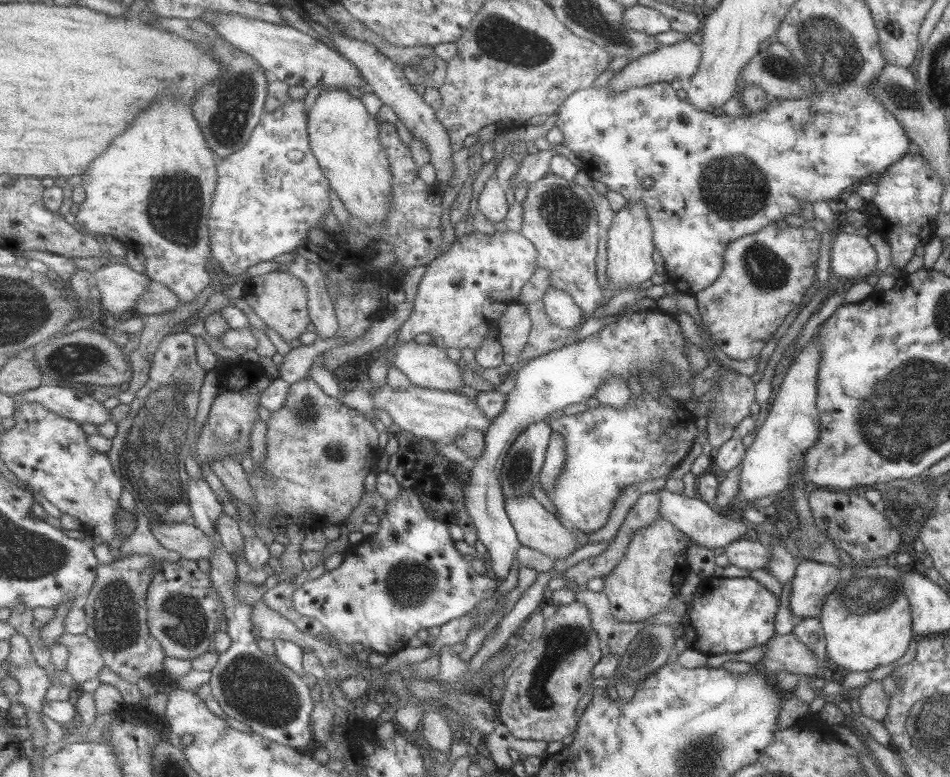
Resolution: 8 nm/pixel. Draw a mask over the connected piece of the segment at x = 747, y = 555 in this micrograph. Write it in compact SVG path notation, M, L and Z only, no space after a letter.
M752 537L732 540L724 548L724 554L730 564L747 571L763 569L771 558L770 550Z

